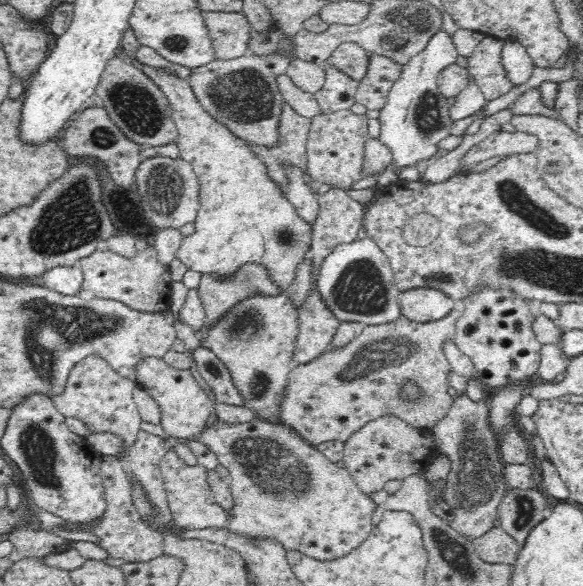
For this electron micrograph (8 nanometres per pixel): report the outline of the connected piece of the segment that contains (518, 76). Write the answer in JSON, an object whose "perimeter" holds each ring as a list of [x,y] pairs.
{"perimeter":[[[506,40],[502,47],[501,62],[512,84],[523,85],[534,71],[534,62],[521,43]]]}

